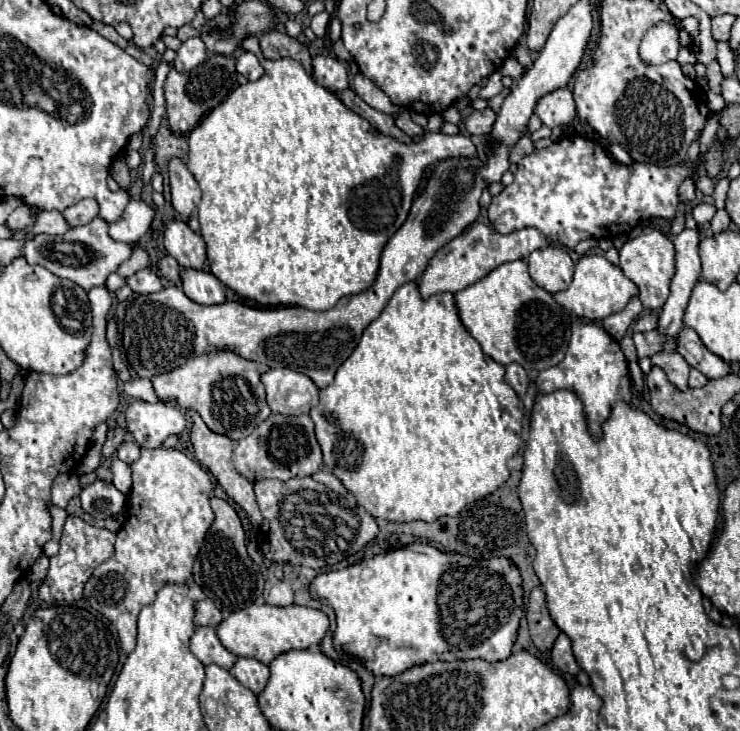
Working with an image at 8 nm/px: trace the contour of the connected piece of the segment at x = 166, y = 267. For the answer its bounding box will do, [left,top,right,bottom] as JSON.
[159,255,181,287]

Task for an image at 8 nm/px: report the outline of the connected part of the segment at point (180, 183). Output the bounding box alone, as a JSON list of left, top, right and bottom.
[169,159,201,217]

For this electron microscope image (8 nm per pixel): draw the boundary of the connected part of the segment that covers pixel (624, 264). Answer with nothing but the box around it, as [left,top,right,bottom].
[619,231,675,311]

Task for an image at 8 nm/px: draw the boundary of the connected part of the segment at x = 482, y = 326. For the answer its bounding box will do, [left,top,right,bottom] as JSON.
[453,261,571,373]

